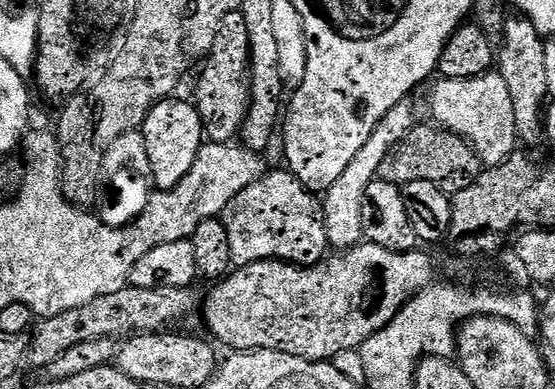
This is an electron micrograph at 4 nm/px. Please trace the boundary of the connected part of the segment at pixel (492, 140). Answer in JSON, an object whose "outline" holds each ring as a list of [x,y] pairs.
{"outline":[[[497,71],[484,76],[439,79],[430,96],[430,112],[439,120],[445,131],[452,132],[466,141],[478,153],[481,163],[493,166],[515,155],[520,141],[516,130],[516,114],[512,110],[512,94],[508,94],[508,82]]]}

